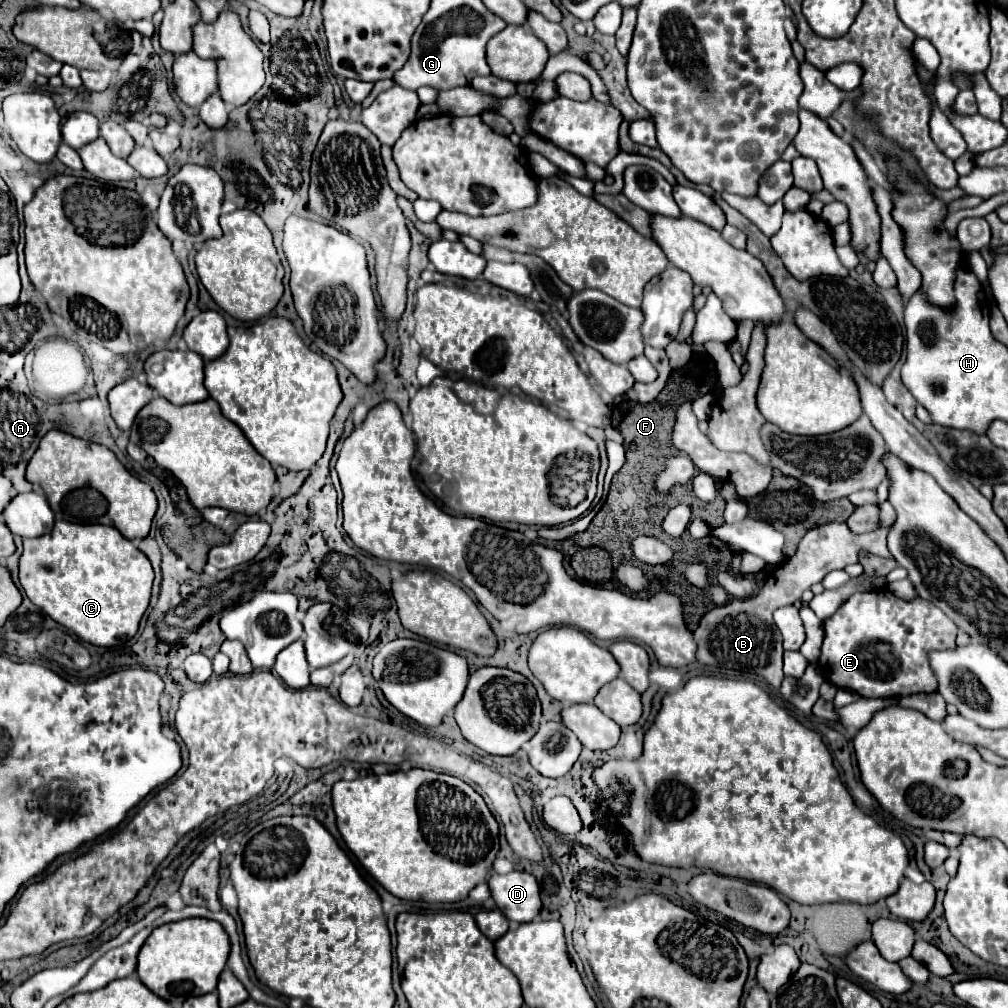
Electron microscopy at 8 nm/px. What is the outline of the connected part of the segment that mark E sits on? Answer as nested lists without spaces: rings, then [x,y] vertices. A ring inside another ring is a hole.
[[[886,589],[854,593],[824,621],[824,643],[818,667],[826,681],[836,687],[852,689],[862,697],[934,693],[936,677],[932,675],[926,653],[954,647],[956,633],[956,623],[922,597],[904,601]]]

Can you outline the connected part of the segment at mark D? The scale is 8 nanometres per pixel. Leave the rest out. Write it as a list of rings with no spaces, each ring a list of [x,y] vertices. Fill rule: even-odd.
[[[512,871],[506,875],[494,873],[488,879],[492,897],[498,909],[516,923],[530,923],[542,911],[538,881],[530,873]]]

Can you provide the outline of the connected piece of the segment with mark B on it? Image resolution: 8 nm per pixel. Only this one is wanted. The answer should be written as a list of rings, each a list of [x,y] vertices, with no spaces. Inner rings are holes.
[[[831,522],[826,525],[812,527],[798,543],[798,553],[786,559],[780,567],[776,567],[766,579],[762,591],[748,599],[730,599],[722,607],[710,609],[698,629],[694,631],[694,641],[698,643],[698,663],[712,667],[726,667],[738,671],[750,671],[764,677],[772,687],[780,687],[784,677],[782,673],[782,637],[778,627],[772,621],[772,613],[778,607],[792,605],[802,597],[802,593],[812,585],[822,581],[828,571],[844,569],[850,563],[856,563],[858,553],[866,551],[880,557],[890,557],[886,547],[888,527],[856,535],[850,531],[846,523]]]

